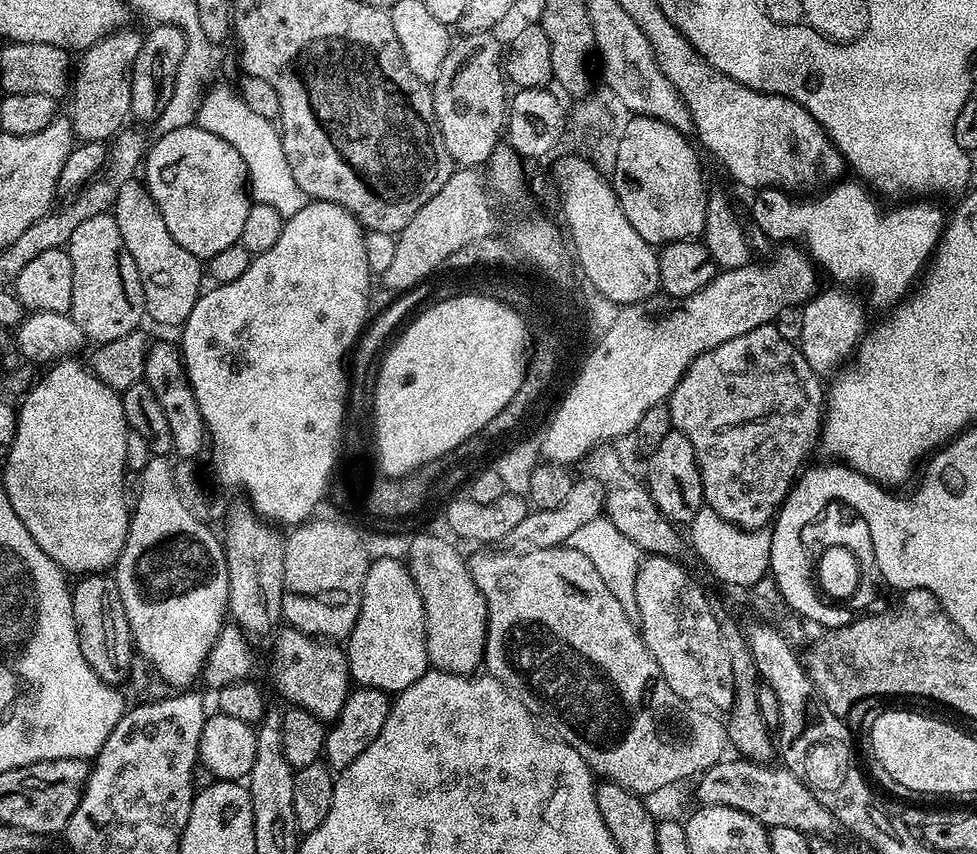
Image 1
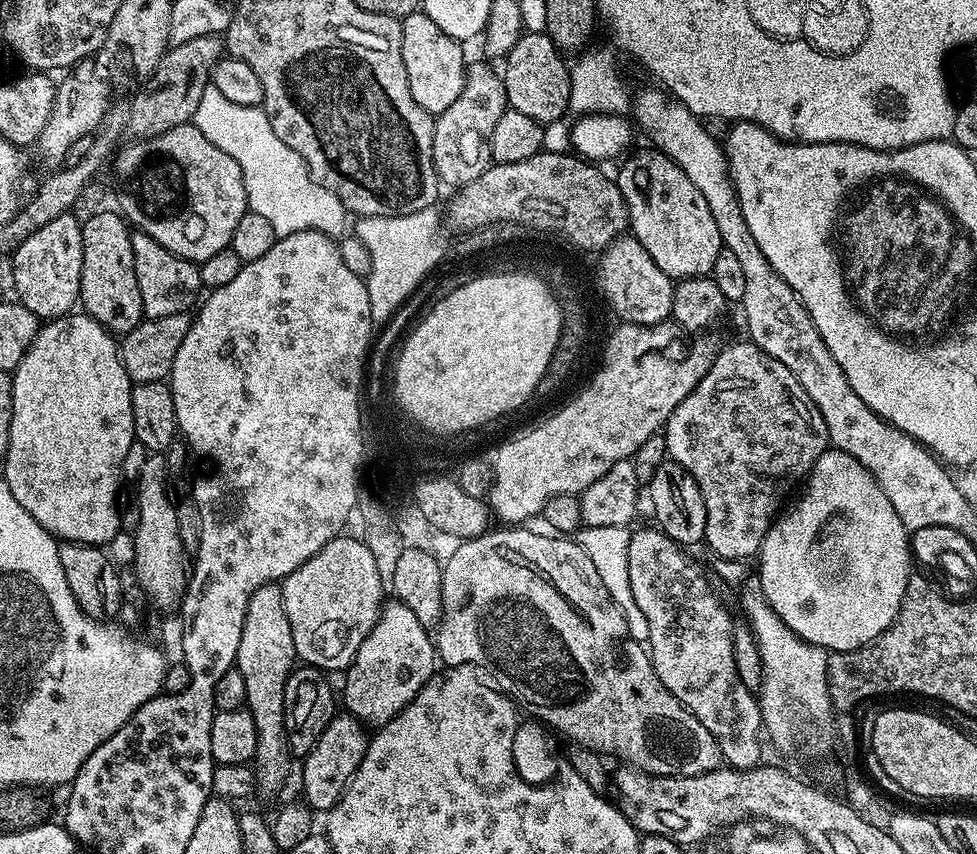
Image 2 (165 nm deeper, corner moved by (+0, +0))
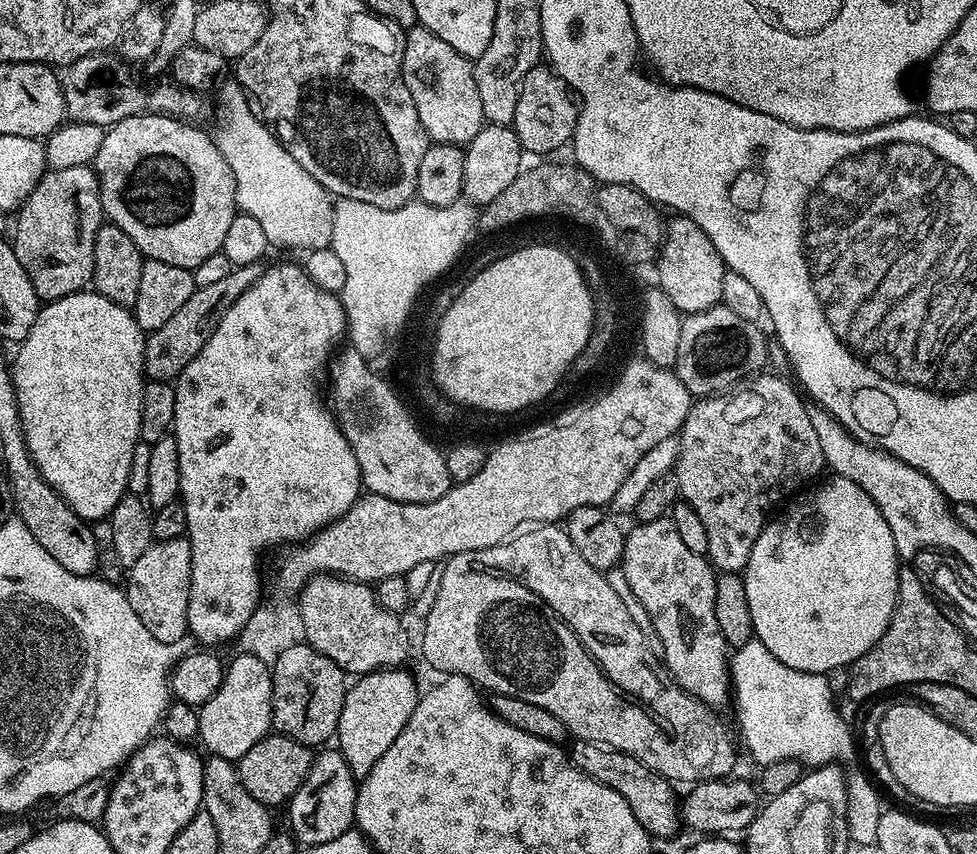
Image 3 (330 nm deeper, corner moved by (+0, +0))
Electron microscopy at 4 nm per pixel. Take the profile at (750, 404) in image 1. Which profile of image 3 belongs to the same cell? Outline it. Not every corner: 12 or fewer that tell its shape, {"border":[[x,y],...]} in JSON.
{"border":[[757,375],[678,439],[707,559],[743,573],[772,507],[826,465],[804,400]]}

